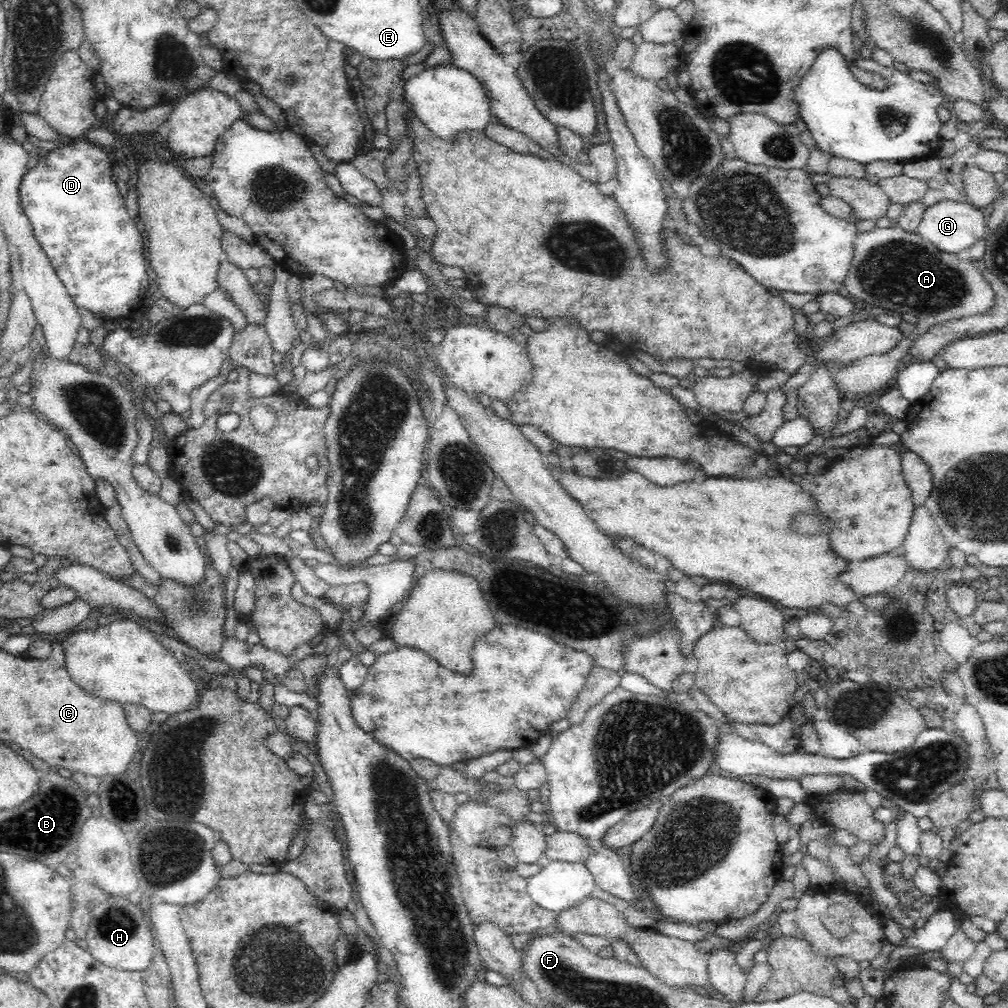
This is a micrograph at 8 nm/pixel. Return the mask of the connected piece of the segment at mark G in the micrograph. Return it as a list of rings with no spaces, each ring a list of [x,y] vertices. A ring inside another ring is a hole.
[[[945,199],[938,201],[923,213],[917,233],[923,239],[929,240],[940,252],[958,253],[976,244],[978,240],[989,234],[986,218],[979,209],[970,203],[955,202]]]

